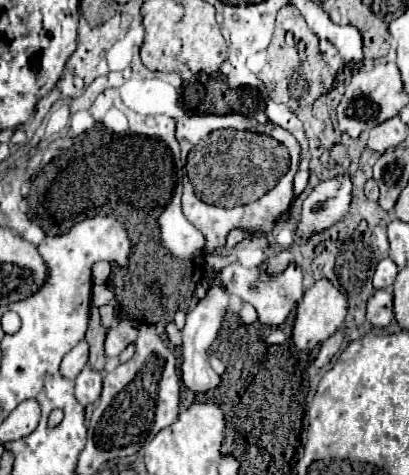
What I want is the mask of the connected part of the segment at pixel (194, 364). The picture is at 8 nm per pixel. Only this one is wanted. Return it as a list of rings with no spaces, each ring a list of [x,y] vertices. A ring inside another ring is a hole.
[[[211,284],[207,290],[207,296],[203,300],[199,300],[199,304],[195,306],[195,310],[191,310],[187,314],[187,322],[183,332],[183,366],[181,366],[181,378],[185,382],[185,386],[193,392],[207,392],[211,388],[217,388],[221,384],[221,376],[209,366],[207,362],[207,350],[213,344],[213,340],[217,338],[217,332],[221,328],[227,304],[229,304],[229,292],[223,284]]]

